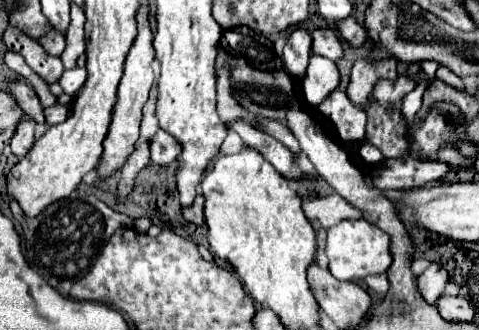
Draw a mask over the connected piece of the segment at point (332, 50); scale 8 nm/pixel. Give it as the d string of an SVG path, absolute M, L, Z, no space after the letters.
M316 29L312 33L312 51L332 61L340 61L344 57L342 41L332 29Z

